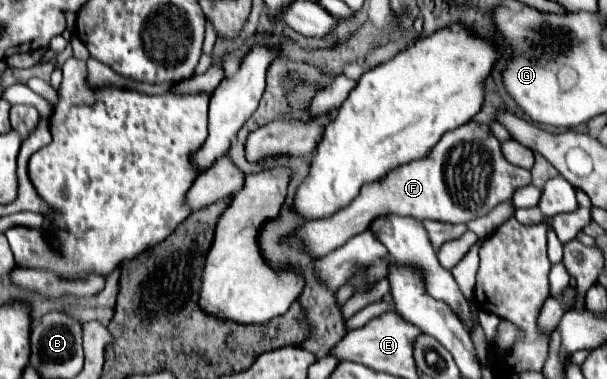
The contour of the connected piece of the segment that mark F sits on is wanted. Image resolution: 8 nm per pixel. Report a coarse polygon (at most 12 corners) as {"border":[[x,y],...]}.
{"border":[[488,125],[362,187],[282,243],[318,259],[378,215],[488,215],[530,185]]}

